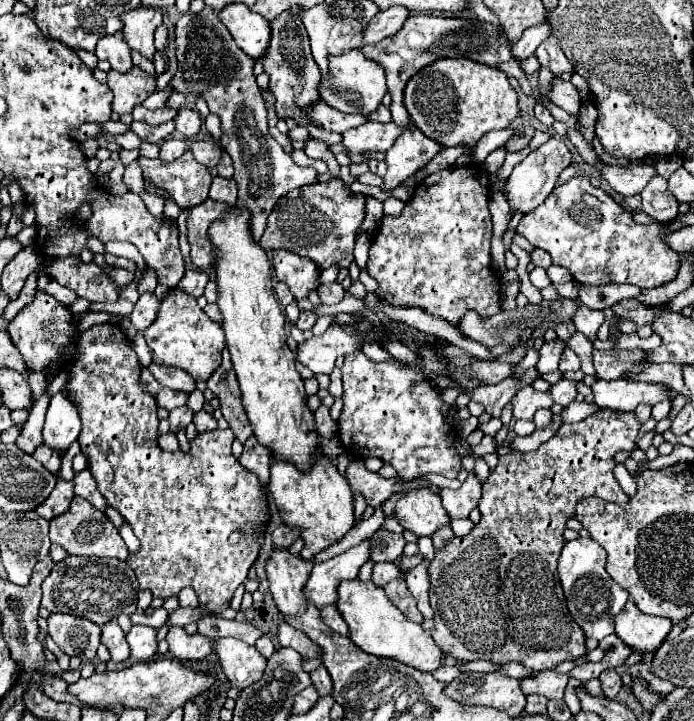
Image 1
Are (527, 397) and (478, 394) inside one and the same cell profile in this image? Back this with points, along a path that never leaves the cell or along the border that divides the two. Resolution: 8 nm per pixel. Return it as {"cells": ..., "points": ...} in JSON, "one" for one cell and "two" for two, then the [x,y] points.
{"cells":"two","points":[[511,402],[511,399],[523,387],[532,385]]}

